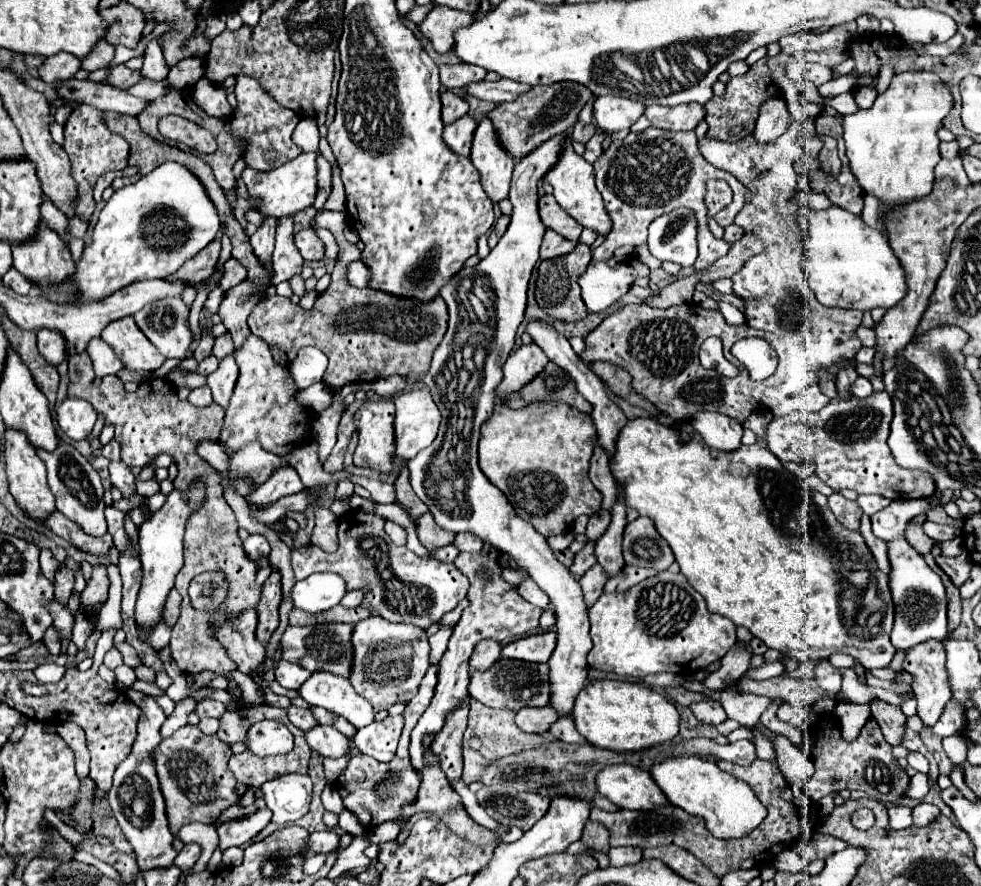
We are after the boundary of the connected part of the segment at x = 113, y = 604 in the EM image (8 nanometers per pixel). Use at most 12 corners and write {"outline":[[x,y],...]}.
{"outline":[[108,564],[110,592],[96,630],[122,628],[122,580],[118,564]]}

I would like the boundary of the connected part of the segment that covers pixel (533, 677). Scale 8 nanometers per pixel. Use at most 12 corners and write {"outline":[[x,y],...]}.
{"outline":[[506,660],[470,676],[490,708],[550,702],[548,666]]}

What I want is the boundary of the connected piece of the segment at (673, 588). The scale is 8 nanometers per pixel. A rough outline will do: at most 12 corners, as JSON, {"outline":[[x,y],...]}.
{"outline":[[660,572],[588,610],[588,666],[692,672],[736,642],[686,576]]}

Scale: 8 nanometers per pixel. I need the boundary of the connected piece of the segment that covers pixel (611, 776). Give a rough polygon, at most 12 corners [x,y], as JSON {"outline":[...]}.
{"outline":[[610,764],[598,792],[618,808],[652,810],[666,796],[648,772]]}

